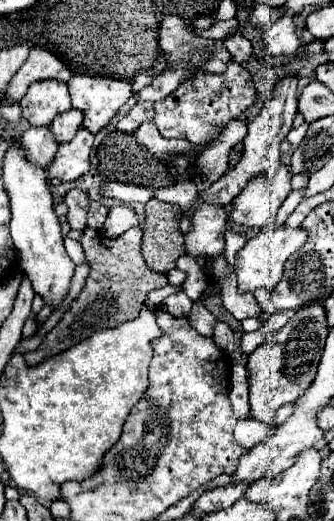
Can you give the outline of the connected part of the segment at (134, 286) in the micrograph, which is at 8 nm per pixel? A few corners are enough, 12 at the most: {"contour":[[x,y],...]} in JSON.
{"contour":[[142,228],[82,244],[82,292],[24,356],[36,366],[140,314],[166,276],[140,252]]}

